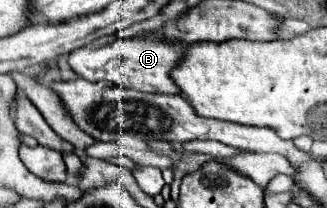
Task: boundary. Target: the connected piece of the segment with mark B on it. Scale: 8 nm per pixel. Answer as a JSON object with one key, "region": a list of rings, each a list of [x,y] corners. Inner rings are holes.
{"region":[[[145,36],[145,38],[119,38],[113,44],[101,48],[81,48],[71,52],[67,60],[73,72],[85,80],[97,82],[107,80],[119,84],[123,88],[133,88],[141,92],[171,92],[177,94],[179,88],[169,78],[169,70],[181,58],[179,48],[171,48],[161,36]]]}

